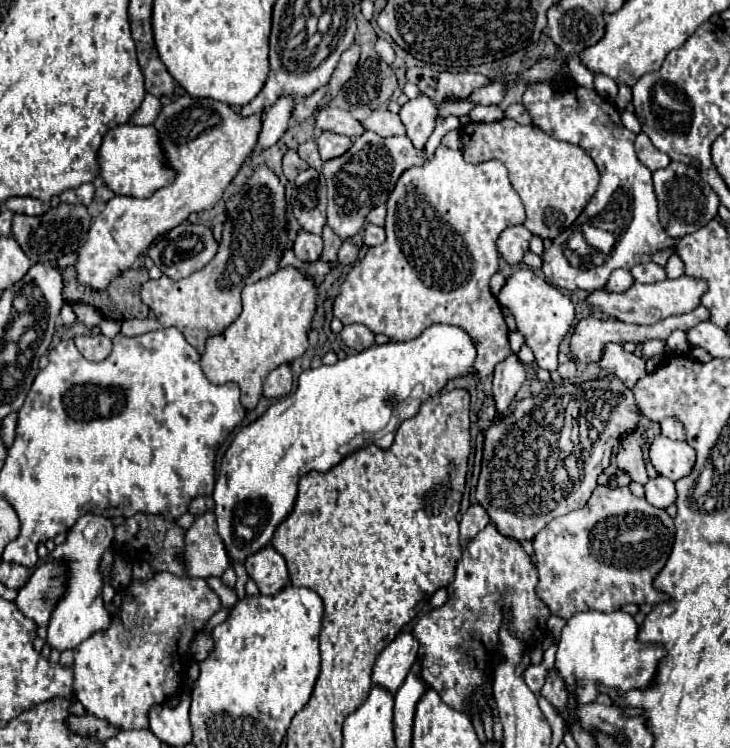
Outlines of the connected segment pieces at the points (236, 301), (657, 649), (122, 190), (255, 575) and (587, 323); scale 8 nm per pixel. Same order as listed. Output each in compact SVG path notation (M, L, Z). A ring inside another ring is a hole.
M267 165L255 167L241 191L227 199L225 211L227 219L223 223L219 251L209 265L179 281L165 275L161 279L149 279L139 291L141 301L155 313L159 323L163 327L179 329L199 353L205 349L205 339L209 335L221 333L239 317L241 289L273 275L279 269L285 249L291 247L285 187Z
M581 611L575 613L563 627L557 643L555 667L565 679L567 691L575 691L579 703L591 703L597 699L597 683L615 687L621 693L629 689L645 689L657 671L659 659L665 655L661 645L639 643L637 623L629 613L599 613Z
M121 125L111 129L103 139L97 161L103 185L107 185L115 195L151 197L155 191L165 187L169 179L173 179L173 171L169 171L161 159L161 147L157 147L157 133L153 131L153 125Z
M271 545L249 555L245 559L245 567L247 575L257 583L263 595L275 595L289 581L285 559Z
M699 305L695 307L693 311L689 313L681 313L681 315L673 315L673 317L667 317L655 325L627 325L627 323L621 323L621 321L613 321L613 319L595 319L595 317L585 317L577 323L577 327L573 329L573 335L571 335L571 355L573 359L577 361L583 361L583 363L597 363L603 355L603 349L607 343L619 343L619 345L625 345L627 341L633 341L633 343L645 343L649 339L661 339L665 341L669 337L671 331L675 329L681 329L685 331L685 327L693 327L693 323L701 323L701 321L707 321L709 319L709 311Z

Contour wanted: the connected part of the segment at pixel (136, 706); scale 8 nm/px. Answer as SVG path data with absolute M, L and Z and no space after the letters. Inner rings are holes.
M159 573L145 583L131 581L131 585L123 591L123 607L117 611L113 603L107 605L107 611L111 613L111 627L103 633L91 635L75 649L75 697L83 703L87 713L105 719L121 727L123 731L149 727L149 707L155 703L169 701L175 695L175 691L179 691L181 661L187 655L189 643L195 637L195 633L203 629L205 621L219 609L221 601L207 587L205 579L179 579L171 573Z

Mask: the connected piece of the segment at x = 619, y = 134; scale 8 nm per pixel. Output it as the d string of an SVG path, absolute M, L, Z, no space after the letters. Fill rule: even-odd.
M531 85L525 95L523 103L533 117L533 123L551 135L557 141L575 143L579 145L597 165L601 173L599 189L595 191L593 199L587 203L583 213L577 219L577 225L587 223L589 217L599 217L617 223L617 245L613 247L611 255L605 259L603 265L595 267L577 267L567 261L567 241L571 237L571 229L561 233L557 239L551 241L551 247L543 253L543 273L547 281L555 287L563 289L601 289L605 287L611 271L615 269L631 269L633 265L641 263L657 263L661 267L667 265L669 257L675 251L677 239L669 239L667 231L659 221L659 201L653 189L651 171L643 167L635 155L633 141L635 135L627 131L619 119L619 111L615 105L599 97L595 91L589 91L579 85L571 85L565 93L555 91L551 85Z

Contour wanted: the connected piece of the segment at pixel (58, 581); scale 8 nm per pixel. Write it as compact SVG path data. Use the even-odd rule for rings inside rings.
M57 559L41 563L25 587L19 589L15 605L37 625L47 625L55 603L65 593L65 567Z

